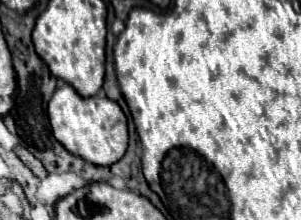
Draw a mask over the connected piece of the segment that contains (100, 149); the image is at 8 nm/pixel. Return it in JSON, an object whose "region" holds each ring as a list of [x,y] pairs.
{"region":[[[63,83],[51,97],[47,105],[47,113],[49,113],[53,135],[57,137],[57,141],[61,141],[61,145],[65,145],[65,149],[69,149],[69,153],[97,167],[111,167],[125,155],[127,141],[129,141],[127,117],[115,101],[107,97],[85,99],[77,95],[77,91],[71,85]]]}

